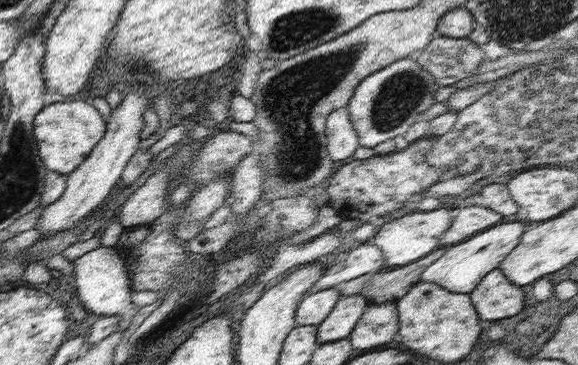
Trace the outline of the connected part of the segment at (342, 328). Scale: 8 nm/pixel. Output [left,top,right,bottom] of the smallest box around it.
[317,294,367,345]

